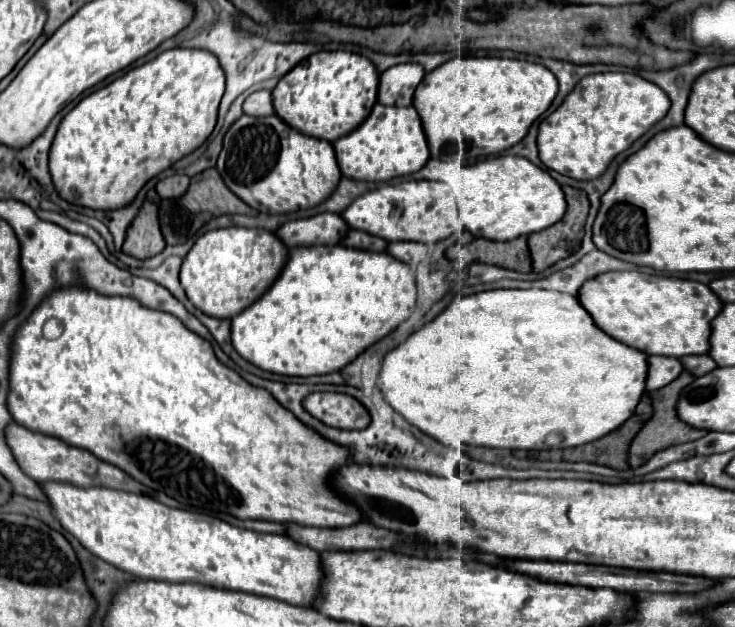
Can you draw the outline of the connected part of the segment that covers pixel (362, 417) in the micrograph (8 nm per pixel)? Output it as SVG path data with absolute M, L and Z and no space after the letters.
M312 392L302 402L304 410L332 428L360 430L370 422L368 410L352 396L338 392Z

